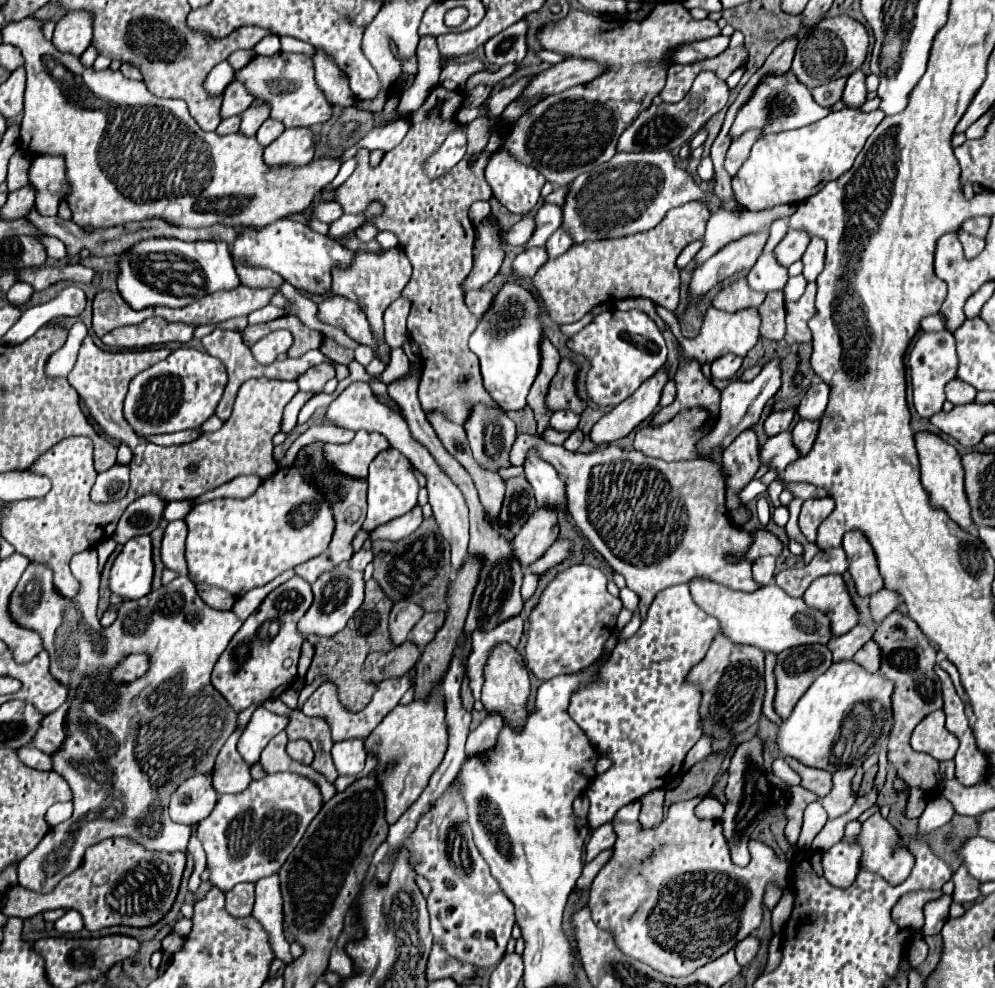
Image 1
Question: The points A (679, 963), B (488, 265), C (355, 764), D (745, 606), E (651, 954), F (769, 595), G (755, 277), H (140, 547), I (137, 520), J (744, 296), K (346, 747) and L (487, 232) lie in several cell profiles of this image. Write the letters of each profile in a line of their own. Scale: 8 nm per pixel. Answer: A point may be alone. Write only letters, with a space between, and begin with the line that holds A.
A E
B L
C K
D F
G
H
I
J

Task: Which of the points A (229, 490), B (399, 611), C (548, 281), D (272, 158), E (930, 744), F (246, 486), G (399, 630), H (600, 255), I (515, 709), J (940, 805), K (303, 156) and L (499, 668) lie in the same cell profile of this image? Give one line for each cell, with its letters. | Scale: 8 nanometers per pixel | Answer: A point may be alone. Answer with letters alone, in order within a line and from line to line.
A F
B G
C H
D K
E
I L
J

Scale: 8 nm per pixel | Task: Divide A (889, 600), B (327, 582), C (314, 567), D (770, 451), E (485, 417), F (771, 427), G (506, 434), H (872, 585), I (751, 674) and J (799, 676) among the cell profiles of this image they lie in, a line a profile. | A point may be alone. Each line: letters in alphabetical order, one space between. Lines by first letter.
A
B
C
D
E G
F
H
I
J

